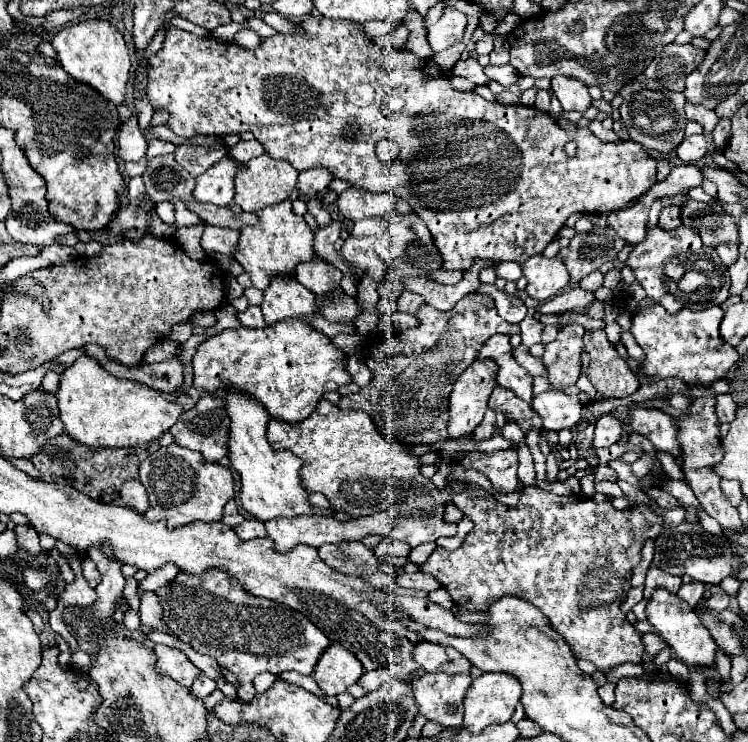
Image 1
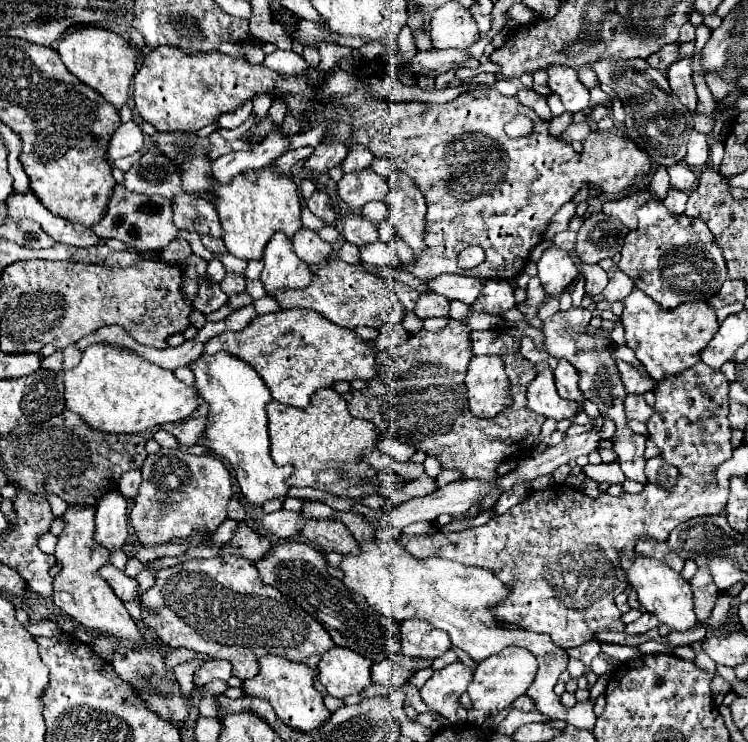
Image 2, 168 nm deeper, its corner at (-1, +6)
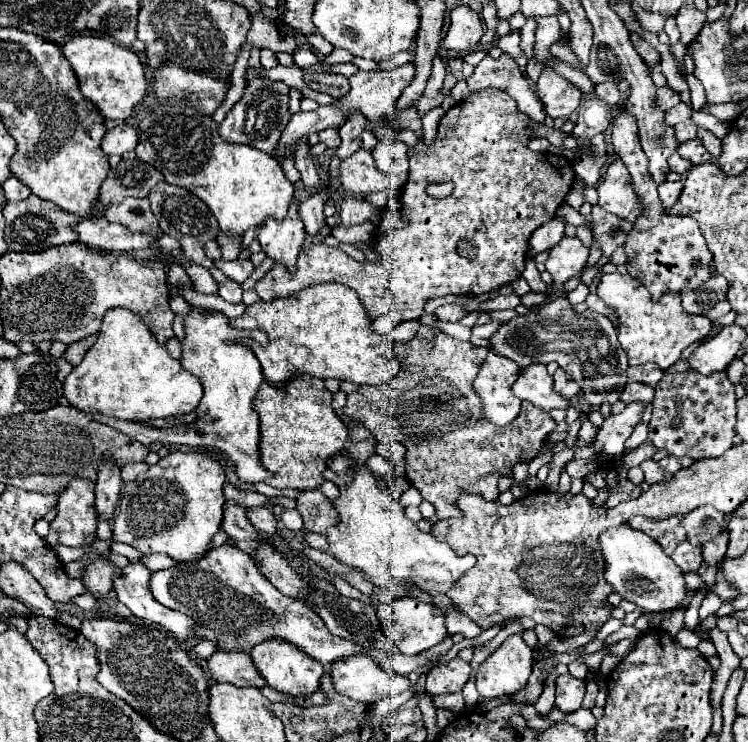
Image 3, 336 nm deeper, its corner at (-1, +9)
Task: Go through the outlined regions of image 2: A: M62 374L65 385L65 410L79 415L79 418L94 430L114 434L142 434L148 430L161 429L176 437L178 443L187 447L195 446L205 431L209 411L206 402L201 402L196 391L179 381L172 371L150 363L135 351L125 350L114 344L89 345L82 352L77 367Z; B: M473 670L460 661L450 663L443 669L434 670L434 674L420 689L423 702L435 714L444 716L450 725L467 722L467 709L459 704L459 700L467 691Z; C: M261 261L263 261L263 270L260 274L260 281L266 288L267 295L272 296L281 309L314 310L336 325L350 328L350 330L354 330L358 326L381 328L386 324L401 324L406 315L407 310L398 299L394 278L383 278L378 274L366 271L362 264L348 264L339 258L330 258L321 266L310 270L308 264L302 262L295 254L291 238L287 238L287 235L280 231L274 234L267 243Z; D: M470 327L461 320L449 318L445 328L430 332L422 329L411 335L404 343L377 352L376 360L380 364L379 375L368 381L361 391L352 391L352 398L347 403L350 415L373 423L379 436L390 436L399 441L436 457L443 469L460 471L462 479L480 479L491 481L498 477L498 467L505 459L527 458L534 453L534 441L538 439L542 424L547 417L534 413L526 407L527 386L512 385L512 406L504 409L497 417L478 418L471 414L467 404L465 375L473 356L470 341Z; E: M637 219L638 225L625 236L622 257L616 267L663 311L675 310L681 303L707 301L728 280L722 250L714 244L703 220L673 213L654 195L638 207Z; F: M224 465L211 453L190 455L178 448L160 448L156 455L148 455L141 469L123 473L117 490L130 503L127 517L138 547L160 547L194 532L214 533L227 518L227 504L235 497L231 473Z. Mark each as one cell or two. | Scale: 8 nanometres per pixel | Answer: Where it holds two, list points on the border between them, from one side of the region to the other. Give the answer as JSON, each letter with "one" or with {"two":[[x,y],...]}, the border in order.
{"A":{"two":[[201,402],[185,418],[174,422],[164,422],[157,428]]},"B":"one","C":{"two":[[313,270],[308,286],[298,289],[281,288],[271,295]]},"D":"one","E":"one","F":{"two":[[141,469],[142,480],[137,492],[129,502]]}}

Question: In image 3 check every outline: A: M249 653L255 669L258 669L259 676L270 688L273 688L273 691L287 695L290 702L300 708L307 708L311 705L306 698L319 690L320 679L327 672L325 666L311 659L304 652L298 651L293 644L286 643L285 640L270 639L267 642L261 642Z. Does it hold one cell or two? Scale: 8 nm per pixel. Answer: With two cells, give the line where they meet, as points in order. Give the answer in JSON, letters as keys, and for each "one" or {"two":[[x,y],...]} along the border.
{"A":"one"}

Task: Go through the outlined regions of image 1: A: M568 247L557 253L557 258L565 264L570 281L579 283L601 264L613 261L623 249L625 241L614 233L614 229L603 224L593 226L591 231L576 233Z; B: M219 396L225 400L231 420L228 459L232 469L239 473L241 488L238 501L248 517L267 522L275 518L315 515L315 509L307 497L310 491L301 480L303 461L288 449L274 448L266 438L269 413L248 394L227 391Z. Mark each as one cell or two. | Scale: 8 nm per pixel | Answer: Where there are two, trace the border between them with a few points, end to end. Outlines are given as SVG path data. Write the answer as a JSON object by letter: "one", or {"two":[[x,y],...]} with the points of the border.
{"A":"one","B":"one"}

